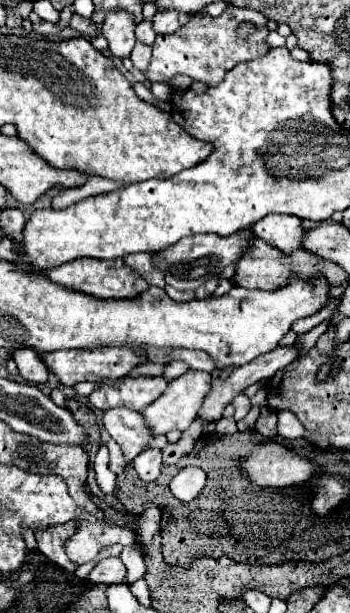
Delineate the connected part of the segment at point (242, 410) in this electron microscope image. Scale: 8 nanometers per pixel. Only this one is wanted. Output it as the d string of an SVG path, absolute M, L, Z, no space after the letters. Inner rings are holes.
M236 397L236 399L232 401L232 405L234 405L234 419L236 419L236 421L244 419L244 417L248 415L248 411L252 409L248 397Z

